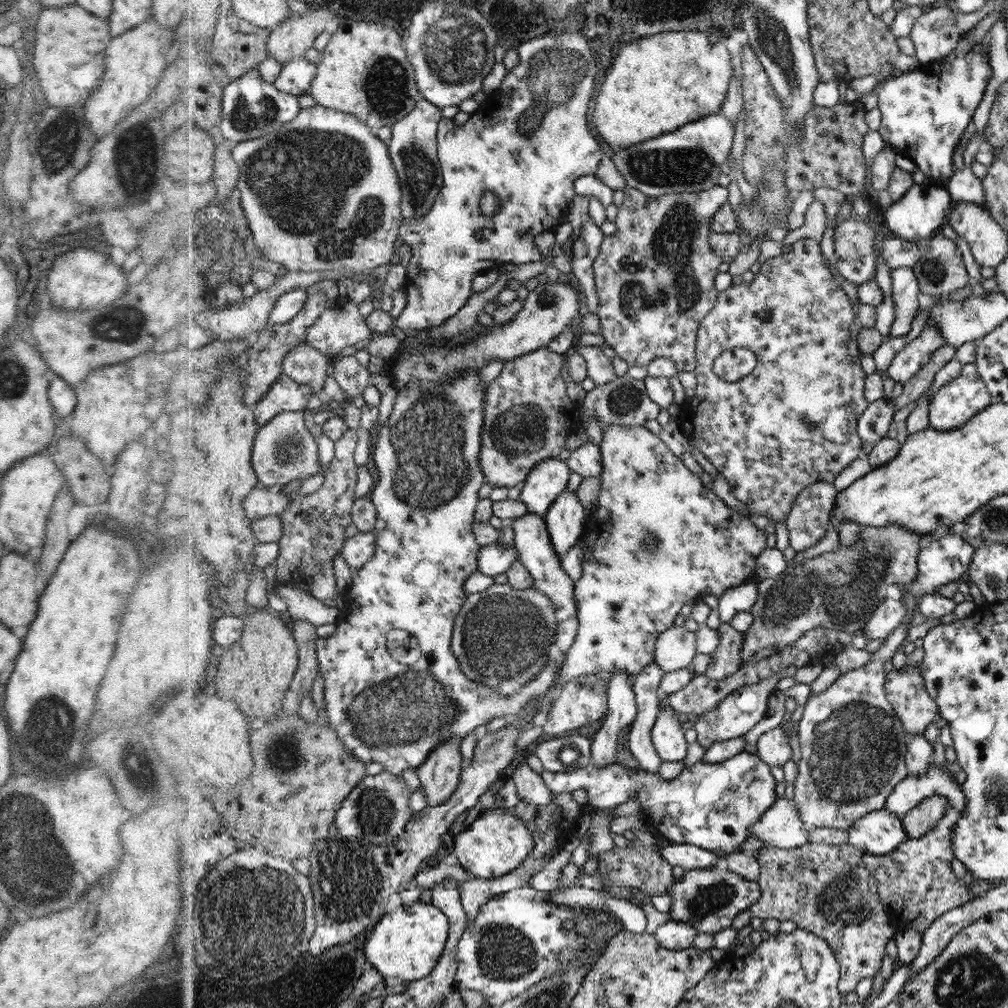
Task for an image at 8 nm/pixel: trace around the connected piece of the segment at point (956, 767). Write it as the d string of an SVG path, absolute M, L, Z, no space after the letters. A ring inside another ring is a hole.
M958 759L952 764L946 763L945 768L930 763L923 775L908 776L896 785L887 798L886 809L901 820L912 808L919 807L928 796L939 794L946 797L949 804L958 810L959 818L962 818L967 802L966 793L951 775L961 770Z

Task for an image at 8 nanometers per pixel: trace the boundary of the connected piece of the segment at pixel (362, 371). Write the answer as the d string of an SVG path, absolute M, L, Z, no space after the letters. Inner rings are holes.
M355 354L351 356L337 356L332 366L332 374L340 387L350 397L364 396L372 385L372 372L358 362Z

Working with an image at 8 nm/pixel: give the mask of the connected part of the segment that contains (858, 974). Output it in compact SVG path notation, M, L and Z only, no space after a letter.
M807 843L799 848L765 846L760 850L760 898L749 908L751 916L790 920L800 930L823 937L842 965L839 988L843 994L854 992L862 980L873 978L880 970L886 942L894 928L879 899L879 885L856 846Z

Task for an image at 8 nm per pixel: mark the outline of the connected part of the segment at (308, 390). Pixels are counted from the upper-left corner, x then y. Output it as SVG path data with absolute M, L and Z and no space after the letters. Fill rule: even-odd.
M284 374L266 398L254 408L260 427L284 412L308 411L310 398L316 394L314 390L314 387L300 384L294 378Z

